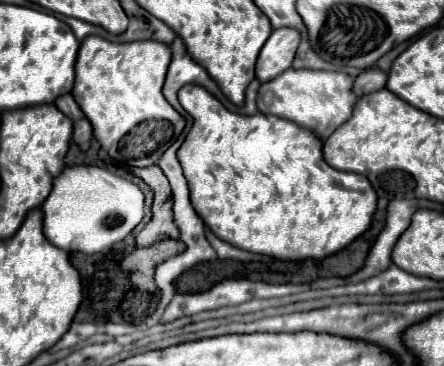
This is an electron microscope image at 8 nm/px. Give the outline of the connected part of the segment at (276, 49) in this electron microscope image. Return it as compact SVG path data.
M274 29L258 55L256 77L264 83L290 69L298 43L300 33L296 29Z

